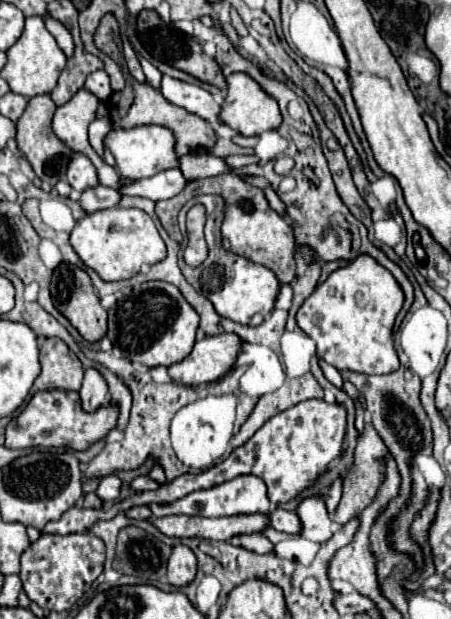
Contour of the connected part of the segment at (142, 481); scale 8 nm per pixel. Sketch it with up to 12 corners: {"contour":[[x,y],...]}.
{"contour":[[138,476],[130,482],[134,492],[156,490],[156,484],[148,476]]}

